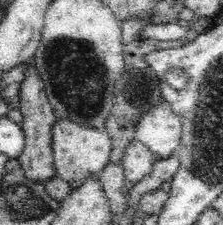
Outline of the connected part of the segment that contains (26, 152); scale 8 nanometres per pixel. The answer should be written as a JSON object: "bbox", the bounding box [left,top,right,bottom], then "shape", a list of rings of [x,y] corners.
{"bbox":[17,60,57,183],"shape":[[[32,60],[27,64],[24,73],[26,73],[26,78],[24,78],[22,86],[20,86],[17,99],[20,101],[19,109],[23,116],[23,120],[19,125],[24,133],[25,141],[17,159],[20,161],[22,169],[24,169],[26,177],[32,179],[32,181],[44,183],[57,174],[53,165],[52,148],[52,125],[55,123],[57,116],[47,98],[45,83],[39,76],[36,65]]]}

